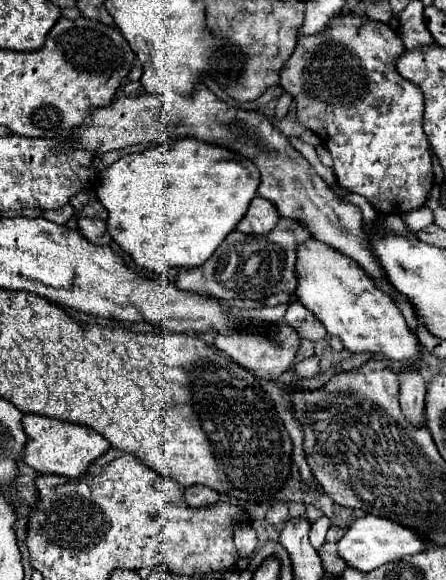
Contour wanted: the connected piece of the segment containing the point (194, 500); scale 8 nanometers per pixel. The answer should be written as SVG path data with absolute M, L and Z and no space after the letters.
M188 486L184 492L188 506L208 506L220 500L220 494L208 486Z

